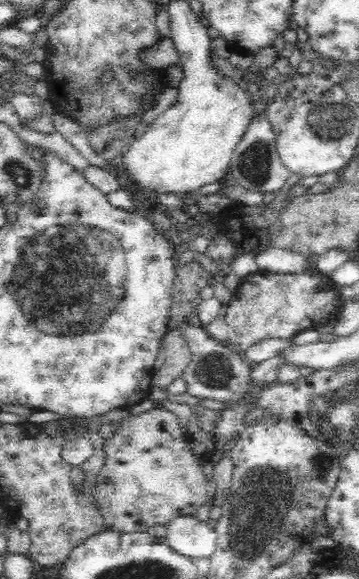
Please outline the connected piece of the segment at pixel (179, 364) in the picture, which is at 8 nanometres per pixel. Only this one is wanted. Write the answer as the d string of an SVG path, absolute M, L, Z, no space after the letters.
M176 328L170 329L162 338L166 346L166 359L163 366L154 369L152 386L165 390L173 380L185 374L185 368L191 362L191 351L187 341Z

